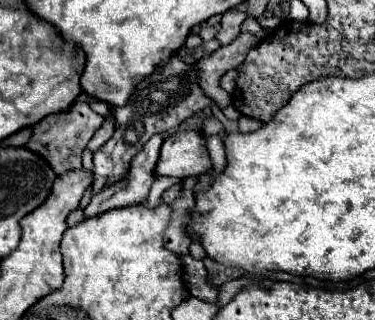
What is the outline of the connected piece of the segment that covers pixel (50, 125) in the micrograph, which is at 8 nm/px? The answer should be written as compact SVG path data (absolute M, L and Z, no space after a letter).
M75 102L67 112L59 112L59 114L51 114L47 118L43 118L39 124L35 124L33 128L33 140L29 138L27 148L31 148L33 152L41 154L51 168L57 174L65 174L71 170L81 168L81 154L87 146L87 142L93 138L93 134L97 132L97 128L103 124L103 116L95 114L89 104L85 102Z

